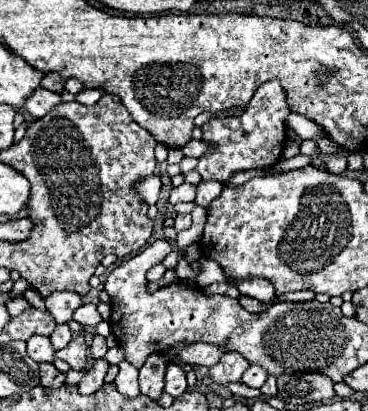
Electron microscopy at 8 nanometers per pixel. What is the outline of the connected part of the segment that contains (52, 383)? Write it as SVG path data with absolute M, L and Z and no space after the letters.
M41 363L39 365L39 375L41 375L41 385L43 387L61 387L65 381L65 375L59 373L51 363Z

